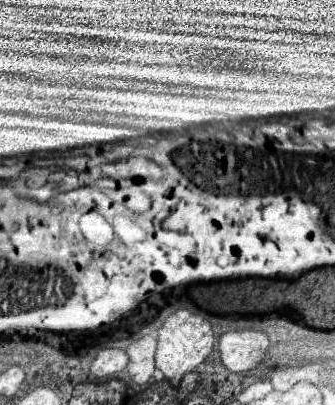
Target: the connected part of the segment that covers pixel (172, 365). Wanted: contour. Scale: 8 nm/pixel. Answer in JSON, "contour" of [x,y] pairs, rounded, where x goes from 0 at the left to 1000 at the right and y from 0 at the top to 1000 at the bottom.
{"contour":[[[534,763],[516,778],[499,783],[487,807],[475,812],[475,852],[469,852],[469,877],[463,877],[463,901],[493,921],[493,936],[522,956],[546,936],[546,926],[570,921],[588,911],[594,896],[618,886],[618,877],[636,867],[642,852],[642,827],[630,812],[630,798],[612,793],[594,778],[564,773],[558,763]]]}

